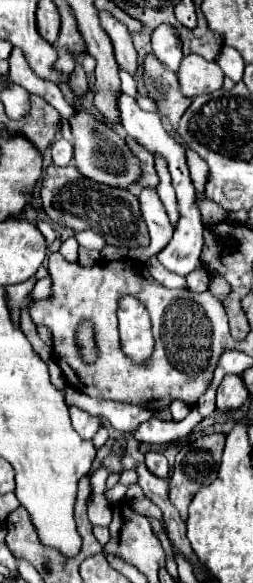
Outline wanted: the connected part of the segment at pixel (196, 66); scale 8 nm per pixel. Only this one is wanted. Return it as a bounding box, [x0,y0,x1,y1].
[178,55,224,97]

